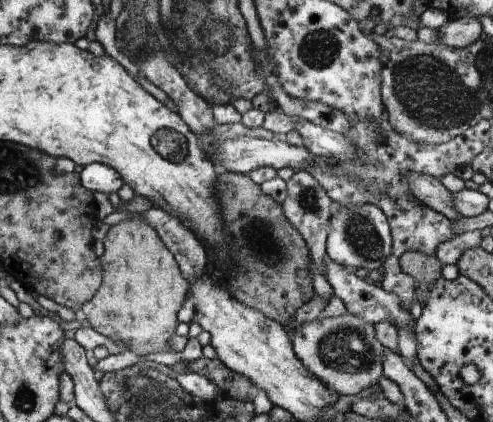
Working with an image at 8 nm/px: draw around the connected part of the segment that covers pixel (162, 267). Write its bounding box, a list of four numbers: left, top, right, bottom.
[81,215,192,356]

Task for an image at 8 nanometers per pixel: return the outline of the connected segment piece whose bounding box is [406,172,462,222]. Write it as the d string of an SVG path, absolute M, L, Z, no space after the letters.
M410 172L406 176L410 192L414 194L425 206L446 216L454 222L460 220L462 215L454 206L454 193L444 187L441 180L432 176Z

